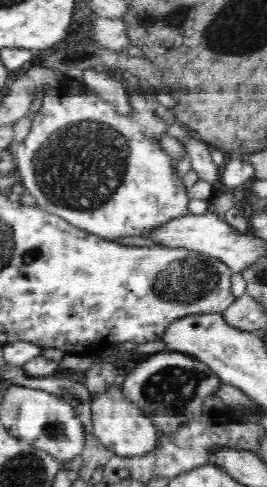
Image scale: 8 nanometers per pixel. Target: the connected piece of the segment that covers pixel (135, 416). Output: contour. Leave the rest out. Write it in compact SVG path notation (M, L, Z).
M111 385L107 391L91 397L90 401L92 434L114 454L143 455L155 447L157 441L155 425L145 415L142 407L128 397L123 385L122 387Z

